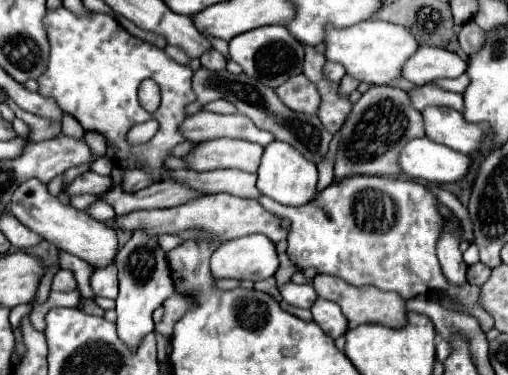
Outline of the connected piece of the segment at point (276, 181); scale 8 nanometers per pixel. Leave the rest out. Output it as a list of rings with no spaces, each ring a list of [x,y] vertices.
[[[274,140],[272,144],[268,144],[264,148],[262,162],[260,162],[260,168],[256,174],[258,174],[258,182],[256,182],[258,190],[264,196],[274,198],[276,202],[282,202],[288,206],[302,206],[314,198],[314,188],[318,182],[316,164],[306,160],[304,156],[300,156],[300,152],[290,148],[290,144],[286,144],[286,142]]]

